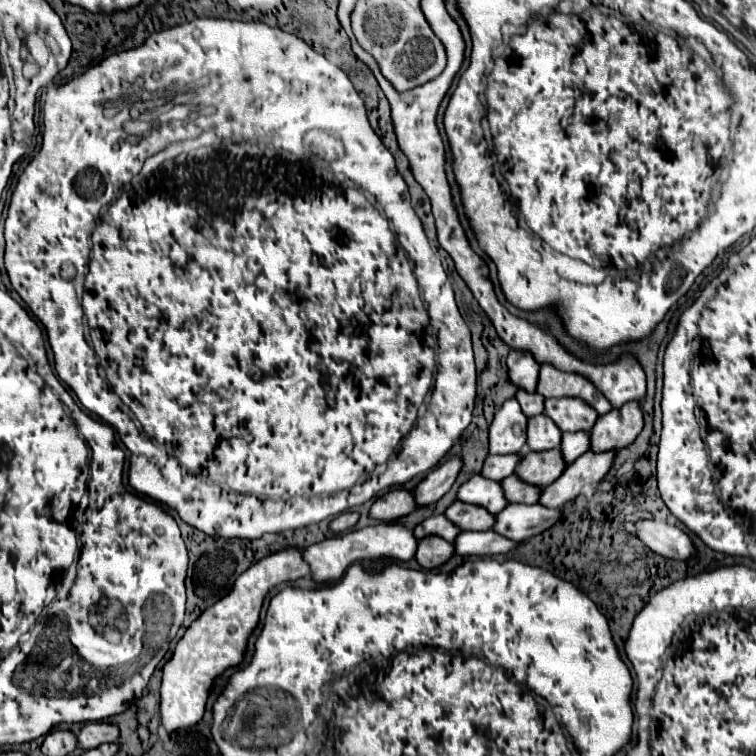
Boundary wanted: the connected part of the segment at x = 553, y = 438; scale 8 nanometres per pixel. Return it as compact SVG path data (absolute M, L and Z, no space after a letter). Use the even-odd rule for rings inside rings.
M538 414L536 418L528 418L526 426L526 444L530 450L544 452L560 446L560 430L556 430L556 424L546 416Z

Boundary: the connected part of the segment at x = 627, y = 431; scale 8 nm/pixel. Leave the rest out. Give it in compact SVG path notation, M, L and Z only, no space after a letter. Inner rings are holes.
M630 402L620 410L610 410L600 416L590 432L590 452L608 452L630 446L644 426L638 402Z

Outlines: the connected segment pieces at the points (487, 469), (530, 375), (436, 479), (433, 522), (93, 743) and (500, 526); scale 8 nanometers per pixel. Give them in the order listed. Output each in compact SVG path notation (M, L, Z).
M506 454L506 456L488 456L484 460L482 472L480 476L490 478L490 480L504 480L506 476L512 474L512 470L516 468L516 462L520 462L520 454Z
M510 350L506 364L508 378L516 388L524 388L526 392L536 390L536 374L540 372L540 366L536 366L532 354L526 354L522 350Z
M454 456L452 460L444 462L442 466L434 468L414 490L412 490L412 496L416 500L418 506L428 506L428 504L434 504L438 502L448 490L450 486L454 484L458 472L462 468L462 460L458 456Z
M430 516L426 518L424 522L420 522L416 528L414 528L414 536L418 540L426 538L426 536L440 536L448 542L454 542L454 538L458 536L460 532L456 530L456 526L452 526L452 522L448 522L444 516Z
M90 722L78 732L78 746L82 750L90 750L100 744L116 742L116 740L118 740L118 728L106 722Z
M508 504L500 514L494 516L492 532L514 542L524 542L542 534L558 520L560 510L548 510L540 504Z

